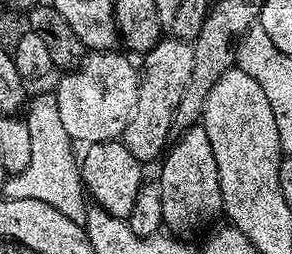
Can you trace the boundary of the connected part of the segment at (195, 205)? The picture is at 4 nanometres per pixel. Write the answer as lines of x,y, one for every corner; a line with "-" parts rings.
195,125
181,132
177,139
161,160
162,176
157,176
156,182
162,191
165,226
171,227
169,228
171,232
182,233
178,231
194,231
220,215
222,194
216,157
212,157
212,145
208,142
208,133
204,133
200,125

